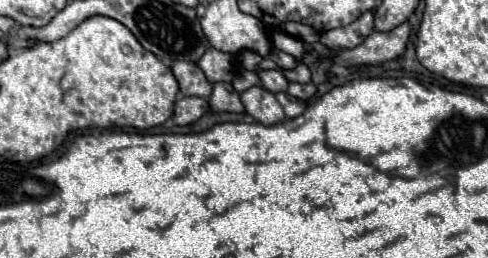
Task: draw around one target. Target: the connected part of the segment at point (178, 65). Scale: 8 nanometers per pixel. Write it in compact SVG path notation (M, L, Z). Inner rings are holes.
M173 61L171 67L177 83L179 83L179 91L183 95L197 95L207 99L211 95L211 83L205 79L203 71L189 61Z

